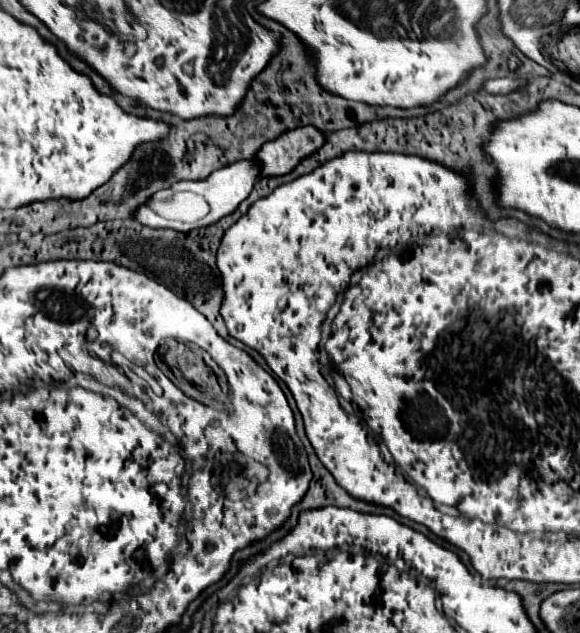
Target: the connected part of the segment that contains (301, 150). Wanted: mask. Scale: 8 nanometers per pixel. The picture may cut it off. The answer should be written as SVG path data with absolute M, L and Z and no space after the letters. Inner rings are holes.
M300 126L298 130L288 130L272 142L266 142L258 150L256 160L262 162L262 174L286 174L298 166L298 162L314 150L318 150L326 140L326 134L316 126Z

